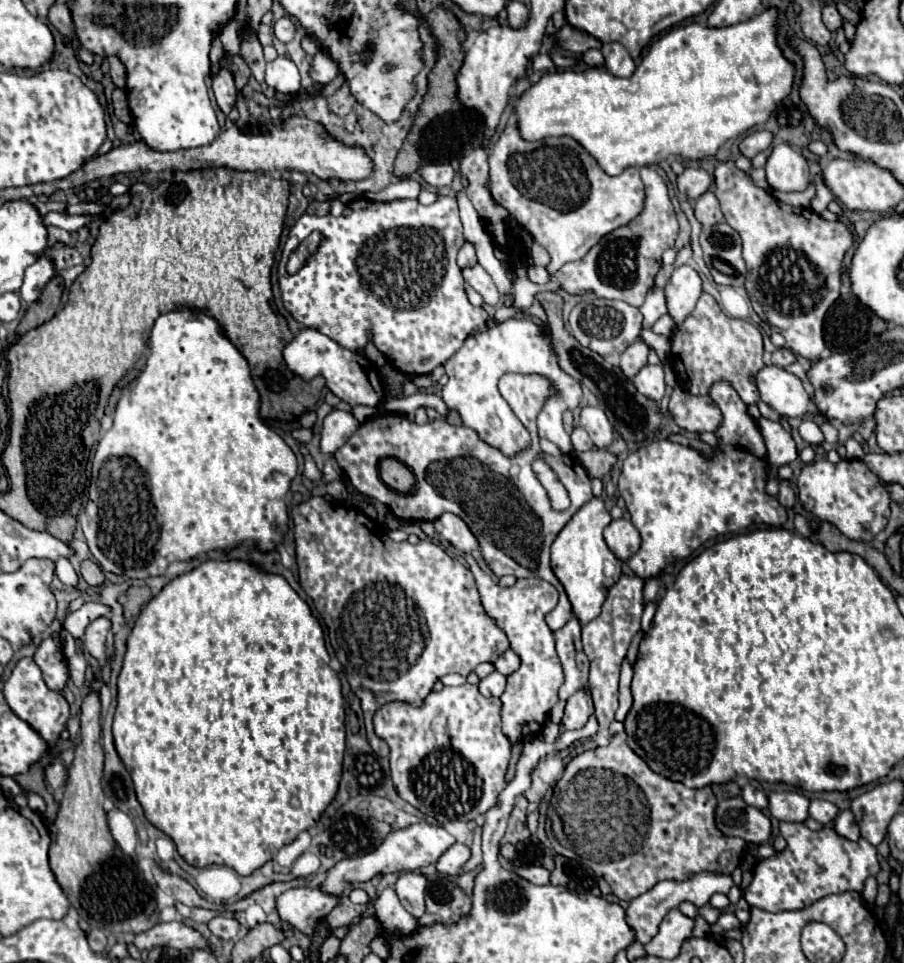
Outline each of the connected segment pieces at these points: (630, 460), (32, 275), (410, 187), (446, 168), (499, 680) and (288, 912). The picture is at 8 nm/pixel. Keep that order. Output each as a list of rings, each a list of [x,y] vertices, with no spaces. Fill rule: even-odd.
[[[716,383],[710,391],[712,401],[722,409],[724,421],[716,435],[720,437],[720,445],[714,457],[704,457],[700,451],[670,443],[670,441],[654,441],[638,451],[630,453],[624,459],[624,467],[618,479],[618,493],[624,497],[626,507],[630,505],[632,523],[638,527],[642,535],[642,547],[632,559],[628,561],[630,569],[646,579],[658,575],[666,565],[688,559],[702,543],[708,539],[716,539],[720,535],[738,533],[750,525],[768,525],[780,527],[786,523],[786,509],[772,497],[764,493],[766,485],[766,447],[762,435],[754,423],[754,419],[746,413],[746,405],[730,387],[730,383]]]
[[[40,257],[32,267],[28,267],[28,271],[24,273],[24,283],[20,287],[22,301],[32,305],[40,297],[42,289],[46,287],[52,275],[54,275],[54,265],[46,257]]]
[[[404,177],[388,187],[384,187],[382,191],[376,193],[368,193],[366,197],[370,201],[378,201],[378,203],[388,203],[392,199],[406,199],[406,197],[418,197],[418,193],[422,191],[422,185],[410,177]]]
[[[430,163],[420,169],[420,175],[426,183],[430,183],[434,187],[446,187],[456,177],[456,171],[450,163]]]
[[[498,671],[490,673],[488,677],[484,677],[484,679],[480,681],[480,693],[482,693],[484,697],[490,697],[490,695],[500,697],[500,695],[504,693],[504,687],[506,687],[506,675],[502,675],[502,673],[498,673]]]
[[[296,887],[282,893],[276,901],[282,931],[306,931],[314,927],[318,919],[326,917],[336,905],[338,897],[324,895],[318,887]]]

